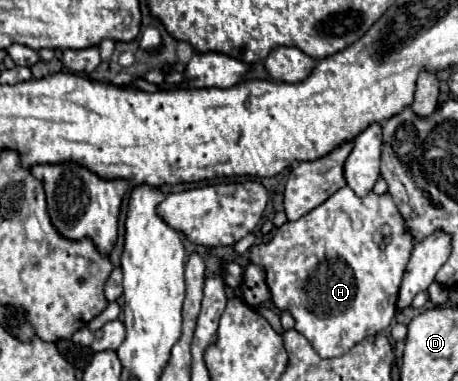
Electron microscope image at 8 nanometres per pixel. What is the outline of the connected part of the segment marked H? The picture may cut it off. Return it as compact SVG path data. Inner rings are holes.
M349 187L339 189L331 199L297 221L281 225L269 243L253 245L249 261L263 267L271 303L295 319L295 329L309 339L321 357L345 355L355 343L377 335L395 319L397 291L413 249L413 239L389 193L357 197Z

